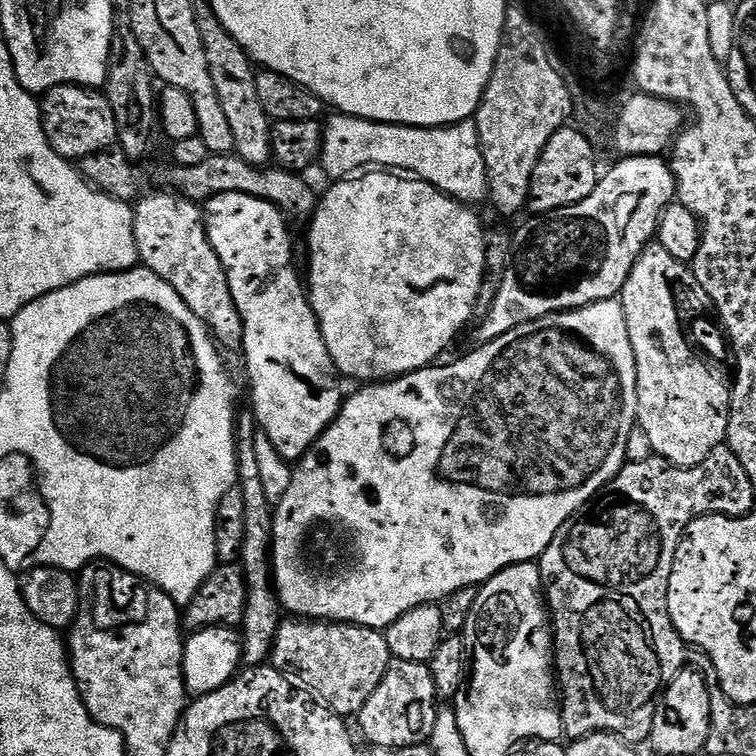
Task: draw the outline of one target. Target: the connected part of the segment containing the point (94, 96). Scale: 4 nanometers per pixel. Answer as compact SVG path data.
M60 84L43 93L40 117L50 146L64 160L79 162L117 143L118 126L114 122L114 110L110 110L108 97L103 91L86 88L83 84Z

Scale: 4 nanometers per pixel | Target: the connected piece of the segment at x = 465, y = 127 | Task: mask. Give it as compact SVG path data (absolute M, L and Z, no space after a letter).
M332 114L323 130L324 143L320 145L318 164L333 181L351 177L357 170L371 166L376 170L411 174L461 204L476 206L480 199L487 197L486 166L482 162L478 130L472 120L446 124L442 128L415 128L409 124L383 124L357 116Z

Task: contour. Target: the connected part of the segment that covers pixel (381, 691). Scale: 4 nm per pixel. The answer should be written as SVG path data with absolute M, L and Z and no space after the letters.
M393 659L388 673L382 678L378 690L370 694L366 706L358 713L360 728L369 740L369 745L378 748L401 748L431 741L438 697L434 690L432 671L427 664L402 662Z

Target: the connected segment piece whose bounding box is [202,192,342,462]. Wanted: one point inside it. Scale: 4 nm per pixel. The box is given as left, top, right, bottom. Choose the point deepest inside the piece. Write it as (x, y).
(295, 395)

